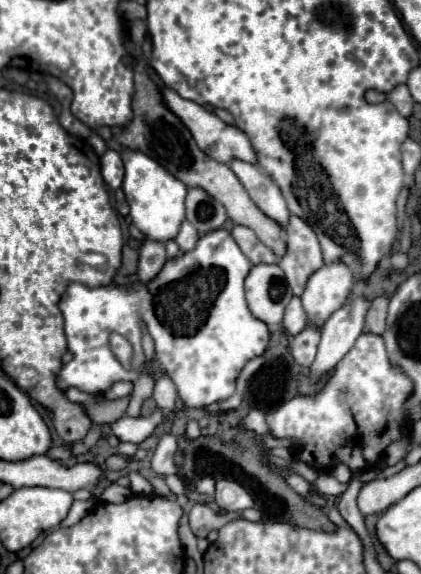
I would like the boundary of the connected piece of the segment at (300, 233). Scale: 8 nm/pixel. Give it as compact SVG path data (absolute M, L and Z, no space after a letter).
M292 215L286 227L286 255L280 259L280 267L296 297L302 295L308 277L322 265L324 261L316 233L306 221Z

